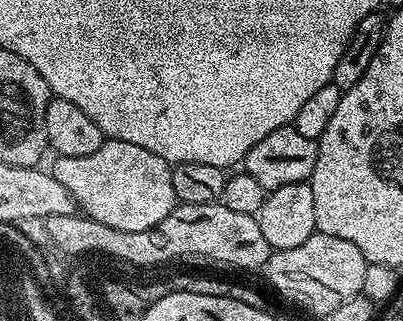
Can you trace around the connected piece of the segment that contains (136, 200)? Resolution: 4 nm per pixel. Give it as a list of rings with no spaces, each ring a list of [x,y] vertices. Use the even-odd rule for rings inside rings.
[[[106,139],[88,157],[58,157],[53,161],[56,181],[72,193],[75,204],[91,219],[112,225],[112,229],[152,229],[176,206],[171,164],[156,153],[148,153],[148,149],[140,149],[140,145],[132,145],[132,141]]]

